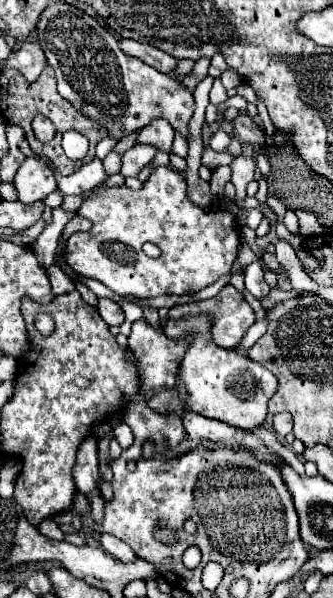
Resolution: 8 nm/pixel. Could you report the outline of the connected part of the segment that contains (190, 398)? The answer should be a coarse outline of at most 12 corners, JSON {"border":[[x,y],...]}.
{"border":[[209,315],[169,319],[191,333],[177,385],[155,393],[155,413],[185,411],[241,429],[265,421],[277,377],[211,339]]}

